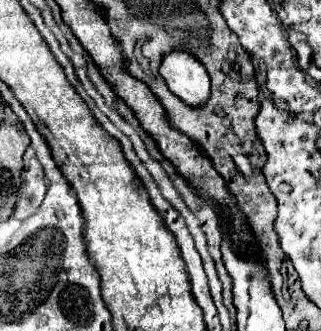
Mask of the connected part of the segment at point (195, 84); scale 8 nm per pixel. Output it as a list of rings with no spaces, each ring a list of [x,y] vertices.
[[[174,50],[174,52],[170,52],[168,56],[164,56],[162,66],[160,66],[160,74],[162,74],[162,78],[166,80],[170,92],[172,92],[172,94],[178,94],[178,98],[180,98],[184,104],[188,104],[188,106],[194,106],[194,108],[204,106],[206,100],[210,98],[210,78],[208,78],[206,68],[204,68],[194,56],[186,54],[186,52]]]

